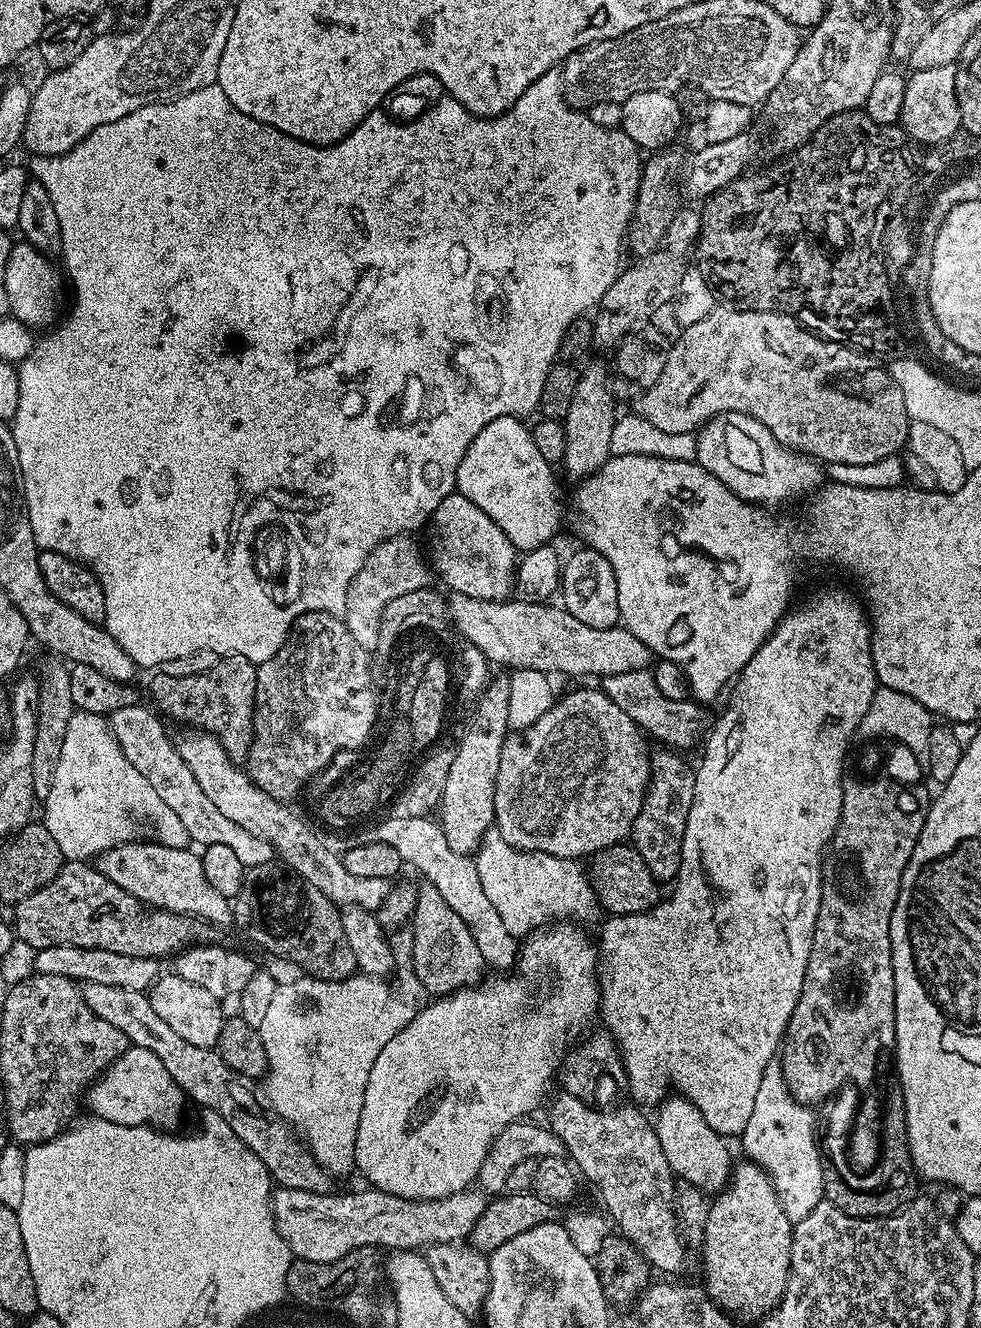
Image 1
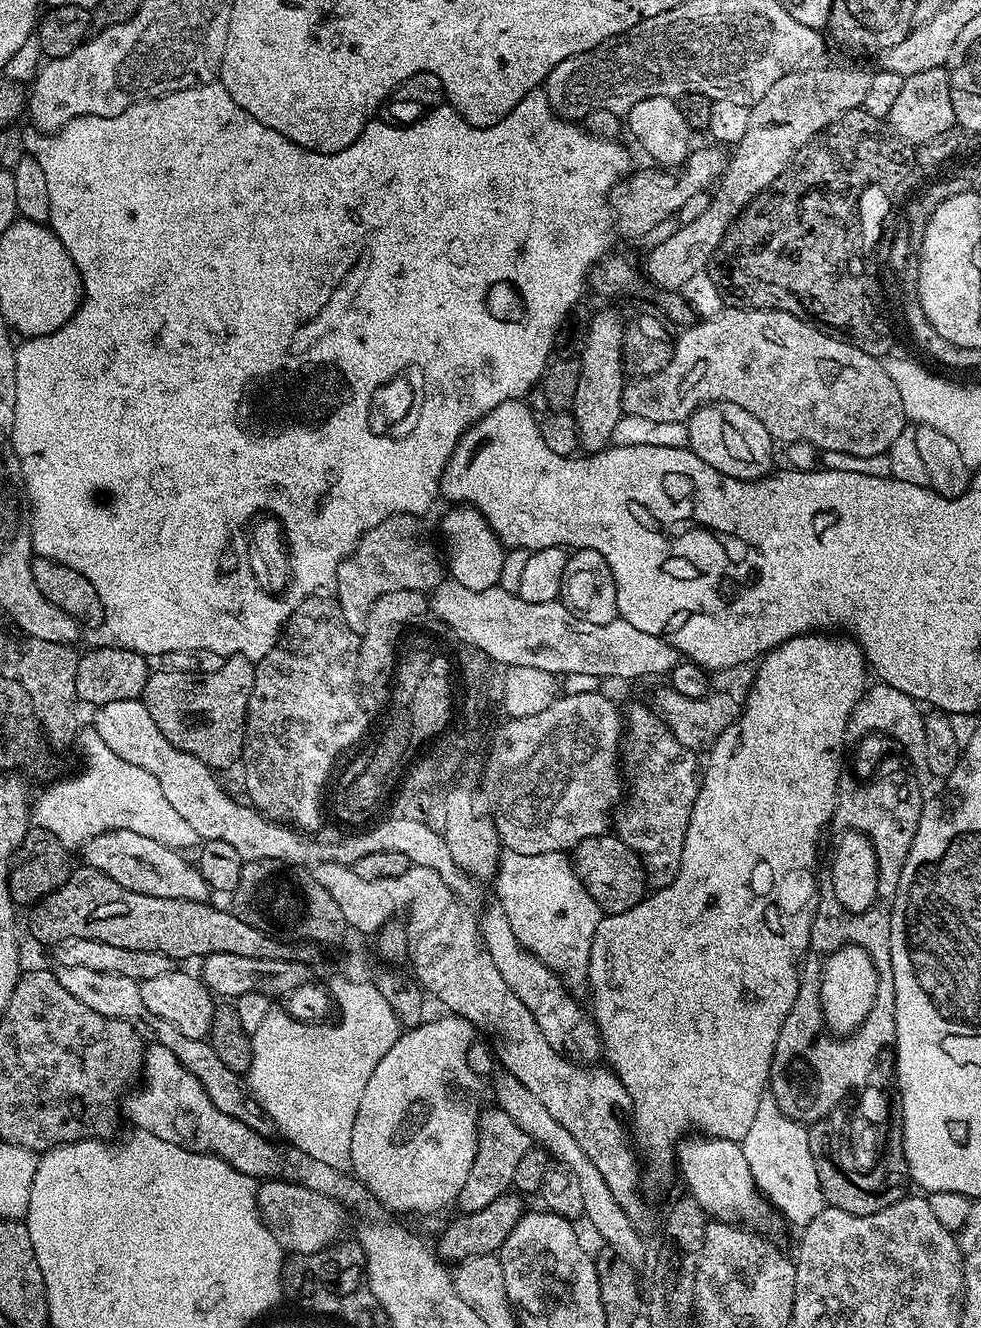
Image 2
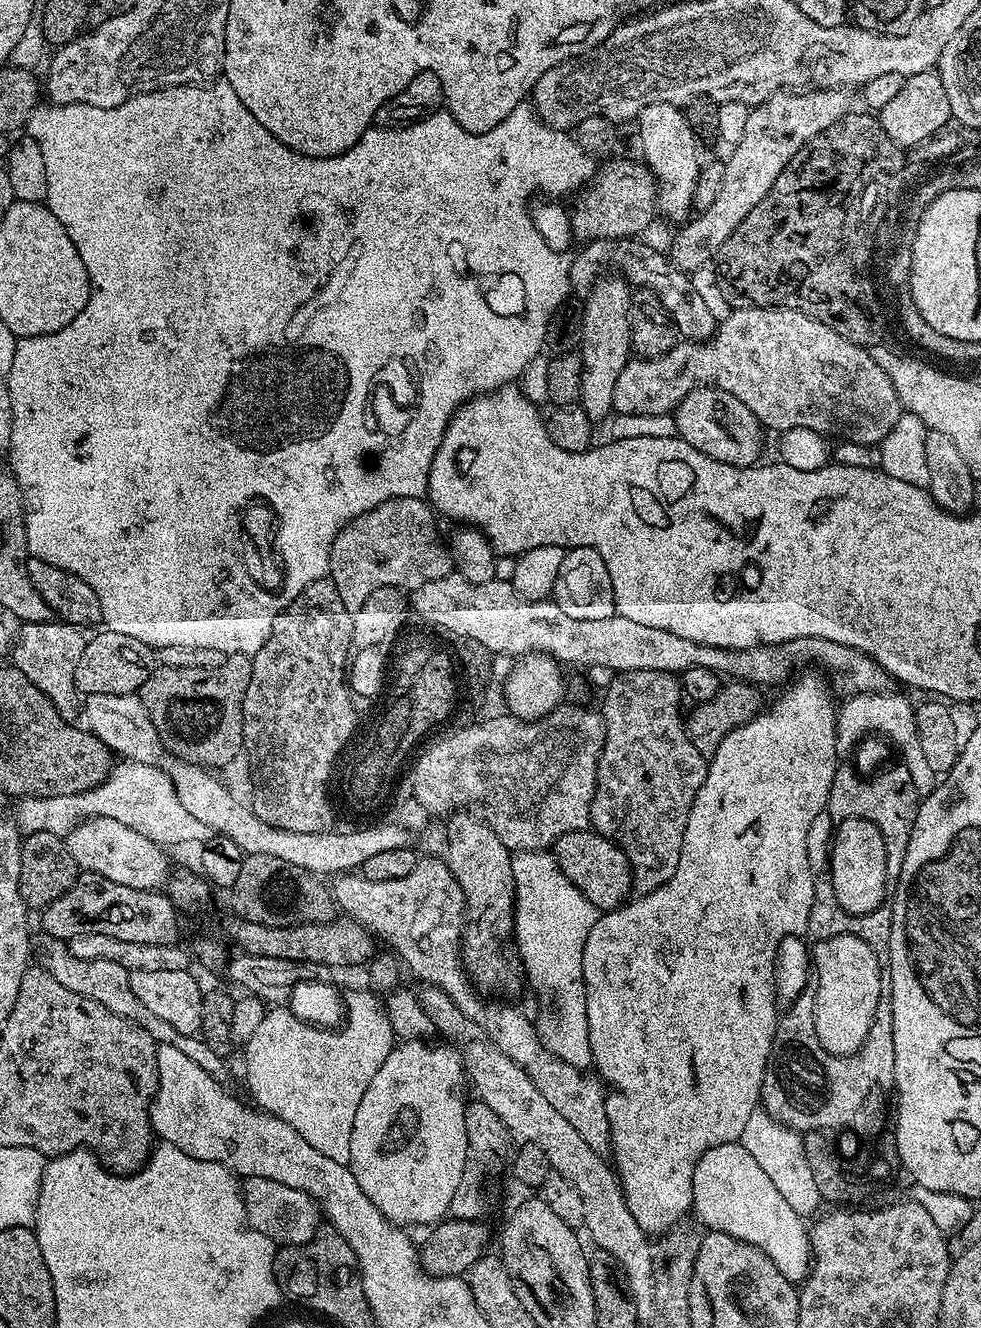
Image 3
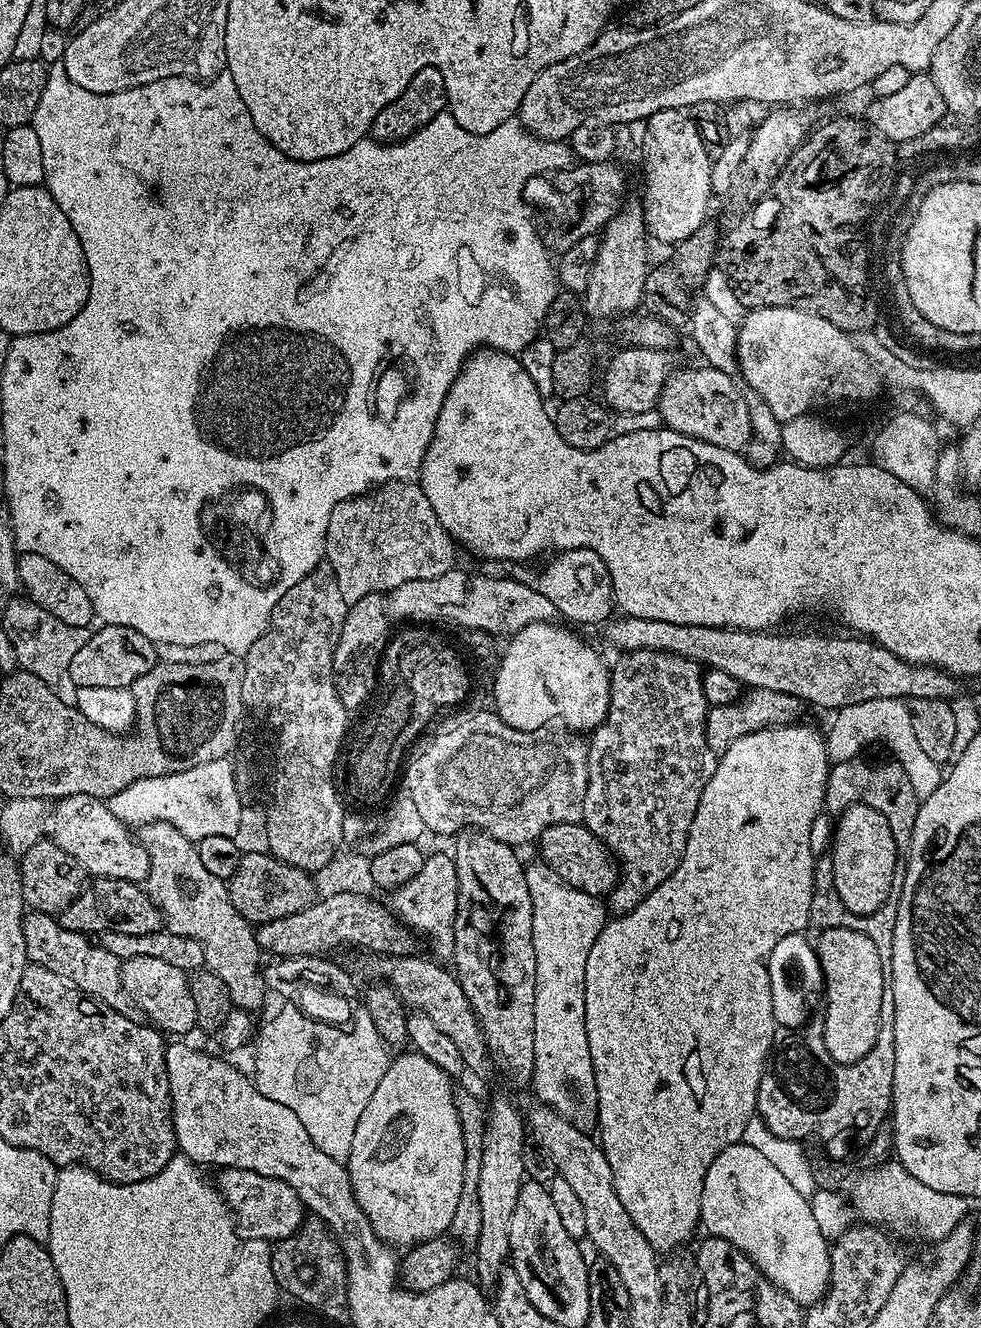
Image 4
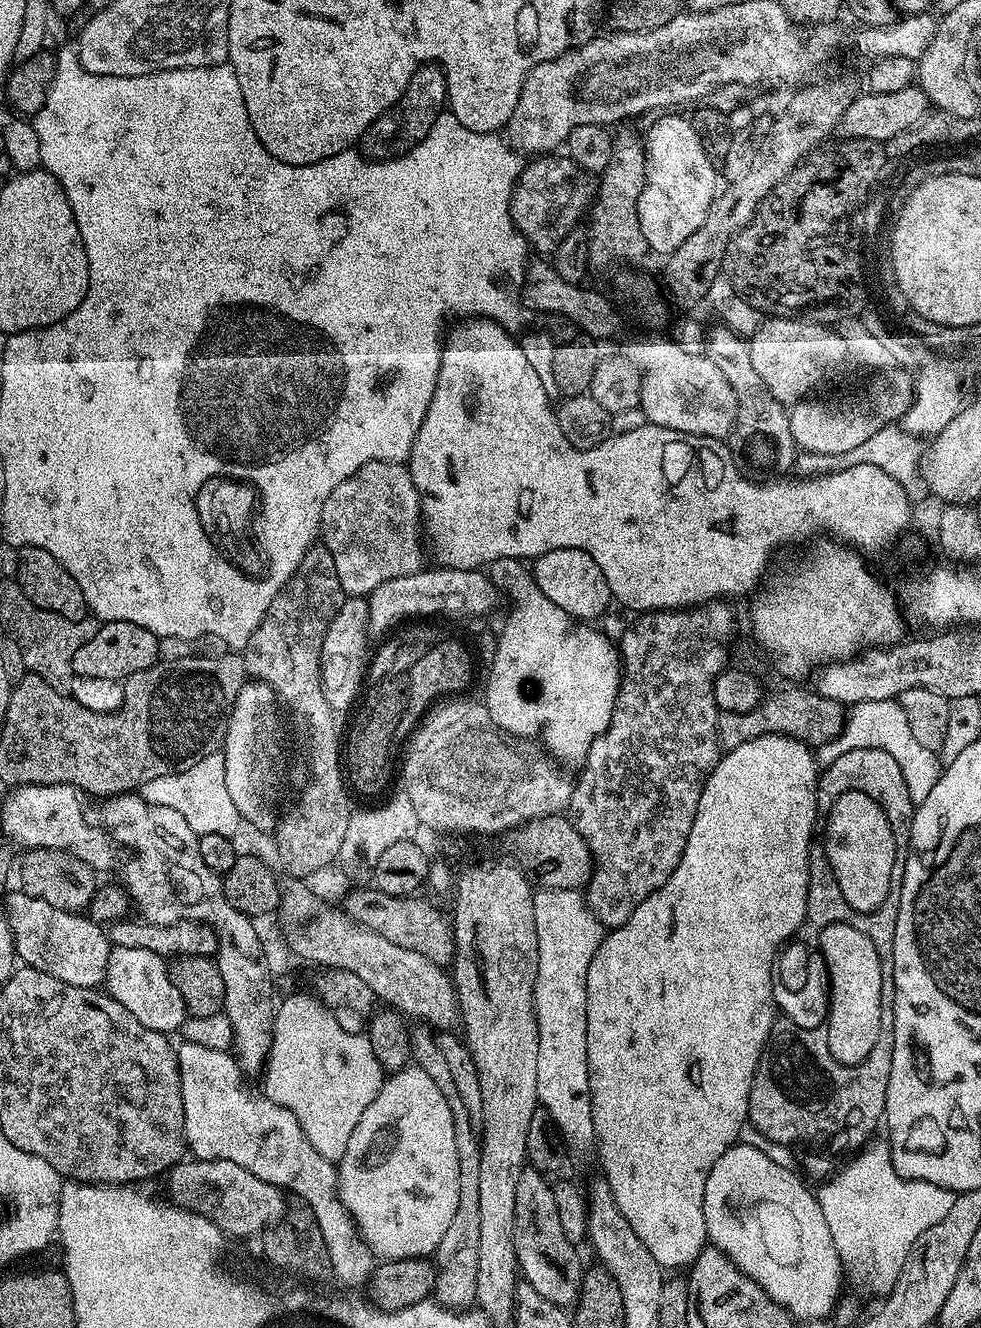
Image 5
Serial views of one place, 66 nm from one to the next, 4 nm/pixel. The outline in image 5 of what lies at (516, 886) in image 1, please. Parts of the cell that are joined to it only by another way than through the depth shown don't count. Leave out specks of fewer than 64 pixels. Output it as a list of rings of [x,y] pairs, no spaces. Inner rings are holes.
[[[544,888],[533,895],[534,902],[534,926],[538,934],[538,970],[534,982],[534,1014],[538,1022],[538,1090],[537,1101],[542,1105],[552,1121],[555,1131],[562,1137],[563,1143],[573,1148],[580,1156],[588,1156],[597,1151],[596,1131],[594,1130],[594,1110],[592,1109],[592,1095],[590,1094],[590,1074],[588,1073],[588,1059],[586,1058],[586,972],[590,970],[590,962],[598,950],[598,946],[604,941],[606,929],[598,922],[598,918],[588,909],[588,901],[579,891],[570,888]]]

